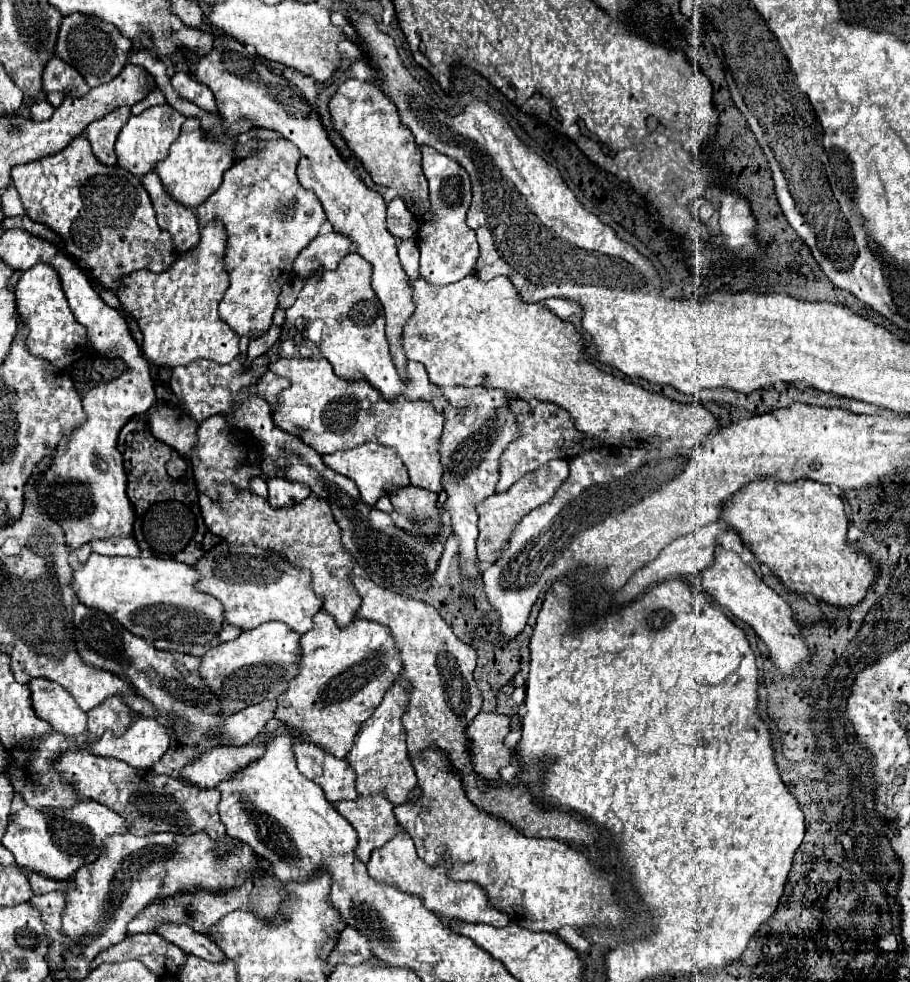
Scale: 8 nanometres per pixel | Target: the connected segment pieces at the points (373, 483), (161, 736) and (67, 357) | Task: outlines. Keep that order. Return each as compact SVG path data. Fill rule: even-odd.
M371 441L371 443L363 443L355 449L347 449L347 451L335 451L335 453L329 453L323 457L323 463L333 467L337 473L349 477L355 481L359 493L361 493L361 501L369 507L373 507L379 497L383 495L389 495L389 493L395 493L397 489L409 485L407 481L407 473L405 473L405 467L401 465L399 457L393 453L393 449L389 447L383 447L379 445L377 441Z
M137 715L137 717L133 717L131 725L127 727L127 731L123 735L115 735L113 731L105 731L97 741L89 741L89 745L85 745L85 749L93 755L121 759L137 769L147 769L147 767L151 769L151 765L155 765L165 755L169 745L171 745L171 735L163 725L159 725L155 719L149 719L145 715Z
M45 263L33 265L31 269L21 273L21 279L15 285L15 295L17 295L17 313L21 313L21 321L29 329L25 341L29 353L47 359L59 369L69 367L75 361L73 353L77 349L85 349L89 341L85 335L85 327L75 321L67 305L57 271Z

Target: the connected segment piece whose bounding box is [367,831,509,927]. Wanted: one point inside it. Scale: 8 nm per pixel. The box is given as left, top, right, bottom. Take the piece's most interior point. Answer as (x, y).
(397, 864)

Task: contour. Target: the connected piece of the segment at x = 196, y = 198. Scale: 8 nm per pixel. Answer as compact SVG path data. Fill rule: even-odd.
M187 119L185 125L181 127L181 137L171 145L169 155L165 157L165 161L159 161L153 171L159 175L165 191L183 207L187 209L195 209L199 207L203 201L209 199L211 193L215 193L223 181L223 173L233 165L233 157L231 157L231 149L229 145L213 139L213 137L205 137L205 133L201 131L201 125L197 119Z

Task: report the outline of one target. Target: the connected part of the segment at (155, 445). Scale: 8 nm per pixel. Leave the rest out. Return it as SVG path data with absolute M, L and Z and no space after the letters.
M133 417L119 433L119 451L125 461L127 471L127 497L135 509L133 537L139 549L149 549L155 557L177 559L181 563L193 565L207 549L217 545L217 539L201 517L197 517L197 487L193 473L187 471L185 477L169 477L165 465L173 455L173 449L157 441L143 417Z

